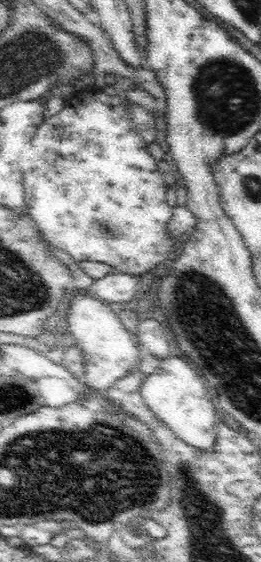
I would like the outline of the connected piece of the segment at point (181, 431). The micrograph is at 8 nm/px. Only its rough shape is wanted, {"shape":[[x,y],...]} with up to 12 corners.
{"shape":[[185,361],[141,383],[149,409],[194,447],[212,443],[219,413]]}

